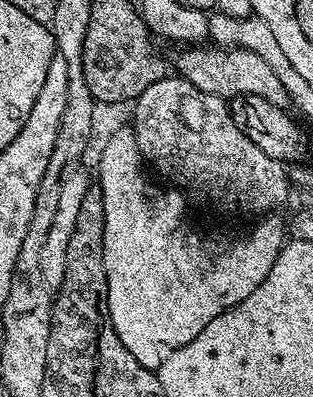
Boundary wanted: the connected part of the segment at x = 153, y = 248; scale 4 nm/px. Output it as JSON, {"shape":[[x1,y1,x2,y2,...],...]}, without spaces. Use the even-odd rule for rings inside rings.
{"shape":[[133,129,118,130,102,146,102,155,98,158,98,178,96,185,102,193,104,204,104,272,108,284,108,312,120,344,144,364,144,368,157,371,164,360,176,348,192,344,216,316,223,310,230,310,240,300,252,296,264,276,272,272,276,256,282,251,288,235,278,216,262,216,243,238,225,246,222,242,213,242,202,238,198,230,186,223,187,195,177,188,161,190,146,179,142,153,136,142]]}

